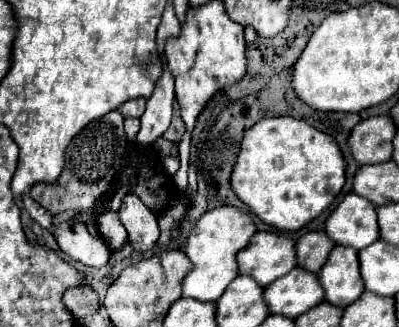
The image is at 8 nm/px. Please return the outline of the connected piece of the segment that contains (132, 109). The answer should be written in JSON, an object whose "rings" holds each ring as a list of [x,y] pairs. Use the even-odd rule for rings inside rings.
{"rings":[[[133,98],[129,102],[125,102],[119,112],[125,116],[125,118],[139,118],[143,112],[145,112],[145,98]]]}

